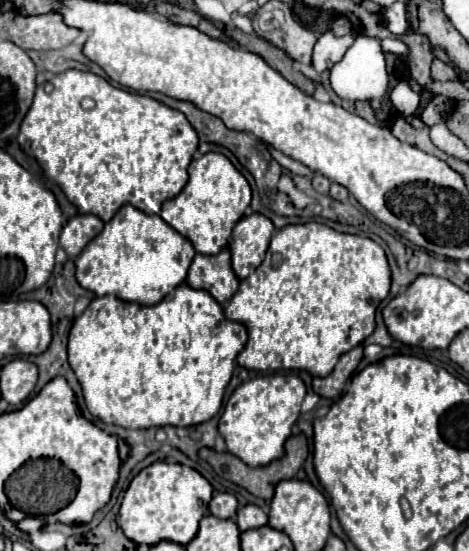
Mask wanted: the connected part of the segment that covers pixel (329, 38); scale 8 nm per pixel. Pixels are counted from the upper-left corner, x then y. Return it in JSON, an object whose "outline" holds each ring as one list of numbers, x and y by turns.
{"outline":[[332,30,324,32,316,46,314,46,314,54,312,54,312,68,316,72,324,72,330,70,348,50,348,46,354,42,354,34,346,34,346,36,336,36]]}

